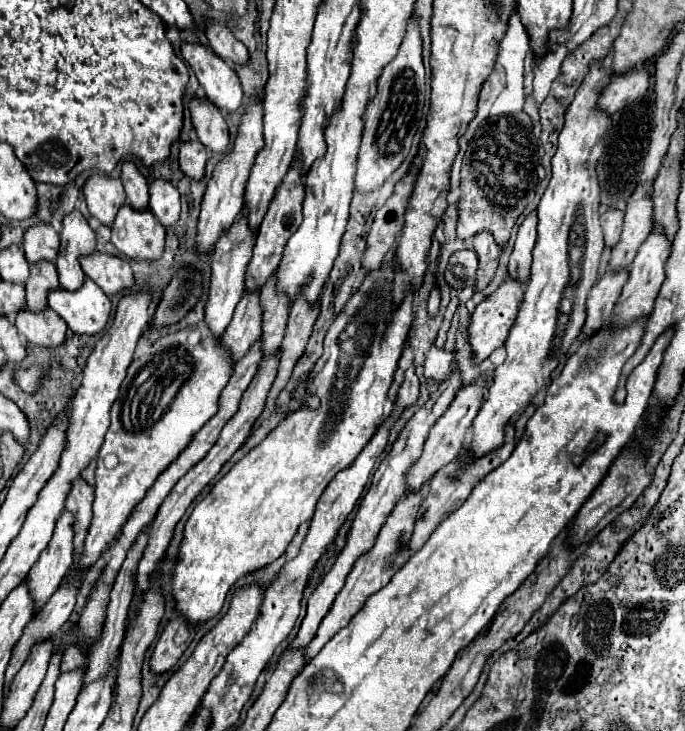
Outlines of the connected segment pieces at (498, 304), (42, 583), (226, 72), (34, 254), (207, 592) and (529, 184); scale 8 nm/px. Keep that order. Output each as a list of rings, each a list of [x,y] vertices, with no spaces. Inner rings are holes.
[[[510,274],[504,278],[502,286],[496,288],[494,294],[490,294],[488,298],[484,298],[472,318],[470,318],[470,326],[468,326],[468,332],[470,332],[470,344],[472,344],[472,350],[474,350],[474,362],[482,362],[484,358],[488,358],[496,348],[504,346],[506,338],[508,338],[508,332],[516,320],[516,314],[518,314],[518,306],[524,298],[524,282],[518,282],[518,278],[510,278]]]
[[[68,512],[60,514],[48,548],[40,554],[38,562],[32,566],[26,578],[36,614],[48,602],[48,598],[58,590],[64,576],[68,574],[68,568],[72,566],[72,548],[74,548],[72,522],[74,518]]]
[[[182,44],[182,58],[194,70],[206,98],[224,114],[236,112],[244,98],[238,74],[230,64],[200,44]]]
[[[38,224],[24,234],[26,260],[30,264],[42,260],[54,262],[54,258],[58,256],[58,244],[60,244],[60,236],[56,234],[56,230],[52,226]]]
[[[392,258],[382,262],[378,270],[368,272],[362,280],[362,286],[358,286],[358,290],[348,298],[344,310],[330,326],[324,338],[324,352],[306,380],[306,396],[320,398],[320,406],[314,410],[308,404],[302,404],[302,408],[290,412],[256,448],[252,448],[240,462],[232,466],[224,478],[214,484],[208,496],[198,502],[190,514],[190,520],[184,528],[184,540],[180,544],[178,566],[174,570],[174,598],[178,614],[190,618],[192,624],[214,618],[224,604],[226,592],[240,576],[264,568],[286,552],[298,526],[314,516],[316,504],[328,482],[346,466],[350,466],[350,462],[354,462],[366,442],[370,442],[374,436],[378,422],[384,416],[388,390],[392,386],[394,372],[398,368],[414,320],[414,290],[410,286],[404,290],[404,300],[394,306],[392,286],[396,270],[398,260]]]
[[[504,114],[504,116],[490,116],[486,118],[480,128],[476,130],[474,138],[468,144],[468,150],[464,154],[462,162],[462,196],[458,200],[458,236],[460,238],[472,238],[480,230],[482,232],[472,238],[474,250],[478,252],[480,266],[478,266],[478,280],[474,290],[482,290],[488,286],[488,282],[494,276],[494,270],[498,266],[500,248],[506,246],[510,230],[518,216],[524,212],[528,200],[526,194],[532,192],[538,184],[536,168],[540,164],[538,158],[540,140],[534,136],[532,120],[528,114]],[[474,170],[474,172],[470,172]],[[478,182],[486,182],[490,188],[482,188]],[[496,238],[496,242],[494,242]]]

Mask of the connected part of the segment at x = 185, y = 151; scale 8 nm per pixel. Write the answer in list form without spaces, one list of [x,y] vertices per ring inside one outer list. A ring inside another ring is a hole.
[[[184,142],[180,146],[180,170],[192,178],[192,180],[202,180],[206,172],[206,160],[208,152],[200,142]]]

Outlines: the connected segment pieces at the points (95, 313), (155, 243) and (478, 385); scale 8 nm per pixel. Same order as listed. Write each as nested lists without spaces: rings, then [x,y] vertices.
[[[86,278],[82,290],[68,292],[60,288],[50,292],[48,306],[68,324],[74,334],[88,336],[104,330],[112,312],[110,298],[90,278]]]
[[[122,206],[112,224],[112,244],[134,260],[158,260],[164,252],[164,226],[150,210],[132,210]]]
[[[480,376],[478,380],[474,380],[472,384],[464,386],[462,390],[458,390],[454,402],[450,404],[450,408],[446,410],[446,414],[434,424],[434,428],[430,430],[430,436],[424,444],[424,452],[420,456],[420,460],[416,462],[416,466],[410,470],[408,474],[408,492],[414,492],[422,486],[422,482],[434,474],[436,470],[440,470],[442,466],[446,466],[448,462],[456,460],[458,454],[462,452],[462,446],[464,446],[464,436],[466,436],[466,430],[472,426],[472,420],[476,418],[482,402],[484,402],[484,388],[486,388],[486,376]]]

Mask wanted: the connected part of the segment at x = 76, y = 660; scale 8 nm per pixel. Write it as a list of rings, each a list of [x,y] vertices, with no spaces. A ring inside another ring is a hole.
[[[70,646],[66,652],[64,652],[64,658],[62,658],[62,672],[72,672],[72,670],[80,670],[82,664],[86,664],[86,654],[76,648],[76,646]]]

